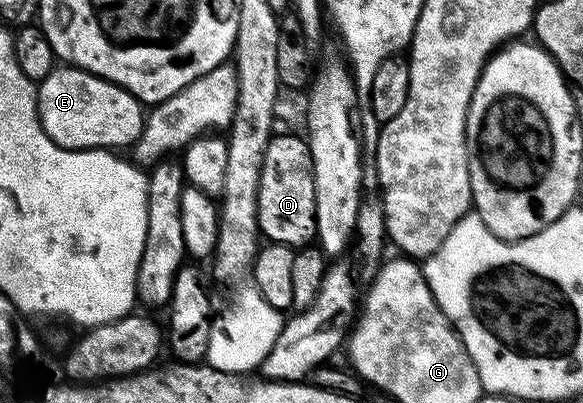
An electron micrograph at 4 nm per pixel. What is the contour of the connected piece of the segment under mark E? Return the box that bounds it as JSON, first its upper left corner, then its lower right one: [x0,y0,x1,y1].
[36,65,146,151]

